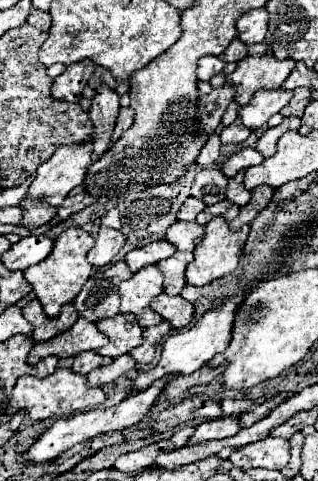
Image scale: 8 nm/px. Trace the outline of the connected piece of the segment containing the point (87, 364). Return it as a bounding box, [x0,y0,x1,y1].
[72,352,112,376]

